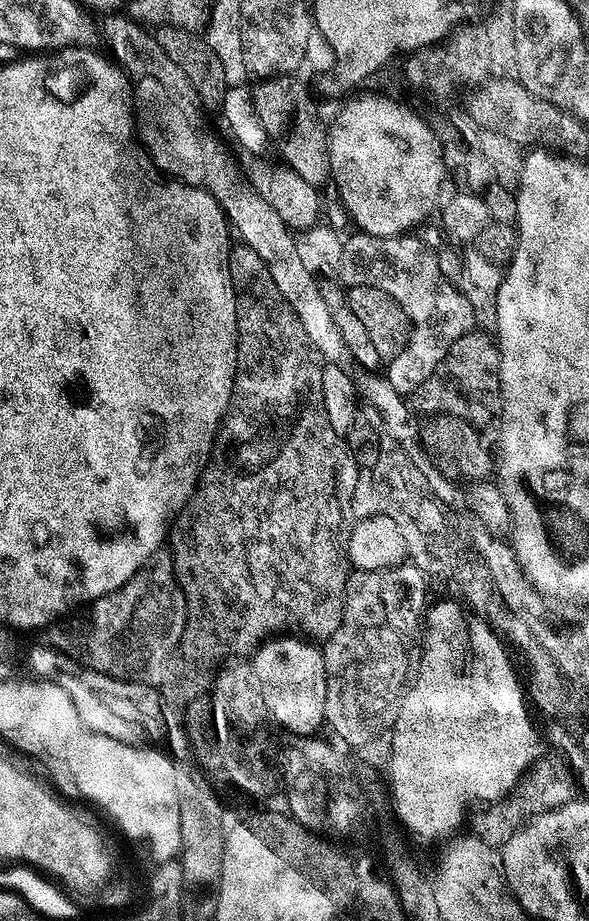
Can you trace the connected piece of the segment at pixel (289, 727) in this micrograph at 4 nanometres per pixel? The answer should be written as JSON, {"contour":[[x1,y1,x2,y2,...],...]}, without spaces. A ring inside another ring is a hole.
{"contour":[[269,638,251,653,251,679,260,697,260,703,267,715,272,716,288,732,297,732,297,737,308,738,324,724,324,682,322,679,322,656,311,648,311,643,292,638]]}

